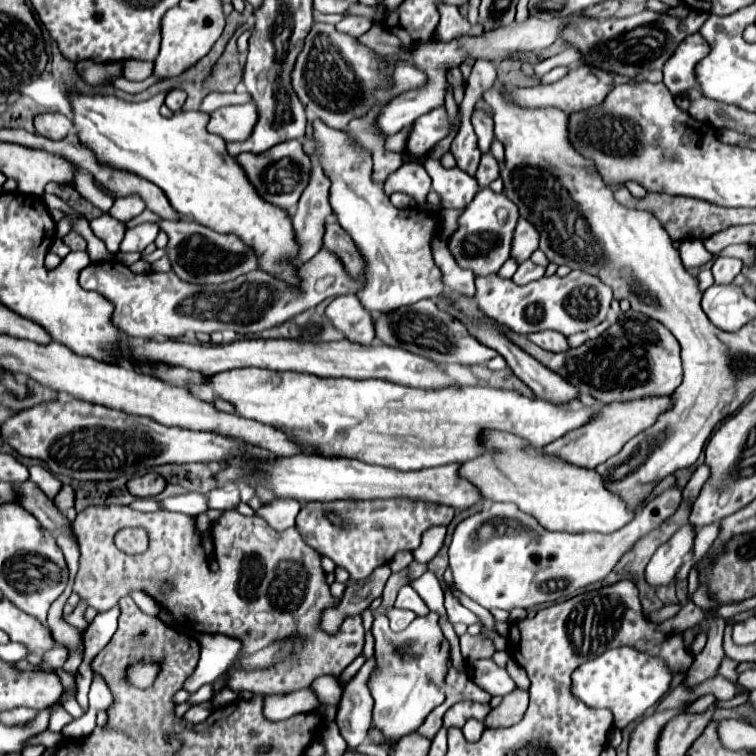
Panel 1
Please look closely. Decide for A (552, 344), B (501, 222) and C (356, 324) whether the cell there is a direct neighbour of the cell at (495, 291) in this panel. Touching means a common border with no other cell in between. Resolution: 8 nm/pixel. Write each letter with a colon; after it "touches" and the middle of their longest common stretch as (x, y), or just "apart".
A: touches (549, 329)
B: touches (487, 275)
C: apart

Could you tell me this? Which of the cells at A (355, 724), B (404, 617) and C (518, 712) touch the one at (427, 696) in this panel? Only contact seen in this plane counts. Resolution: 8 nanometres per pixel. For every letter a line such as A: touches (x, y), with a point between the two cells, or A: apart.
A: touches (369, 689)
B: touches (399, 631)
C: apart

